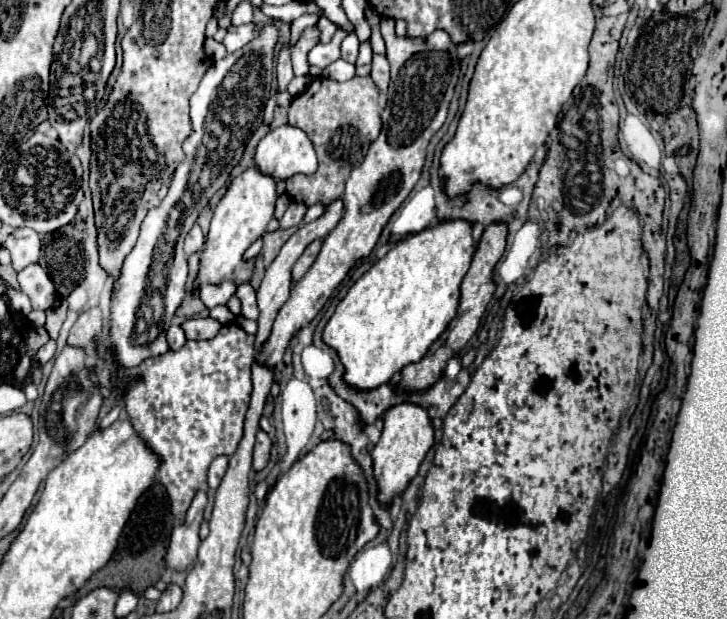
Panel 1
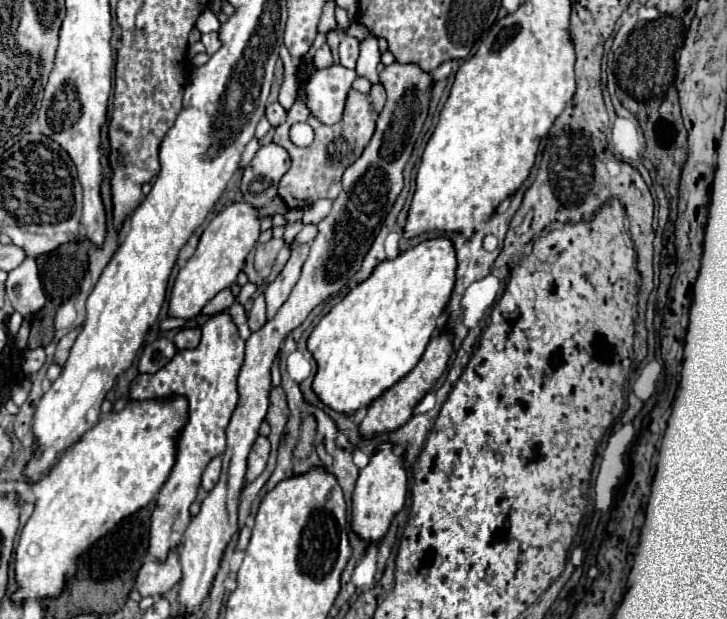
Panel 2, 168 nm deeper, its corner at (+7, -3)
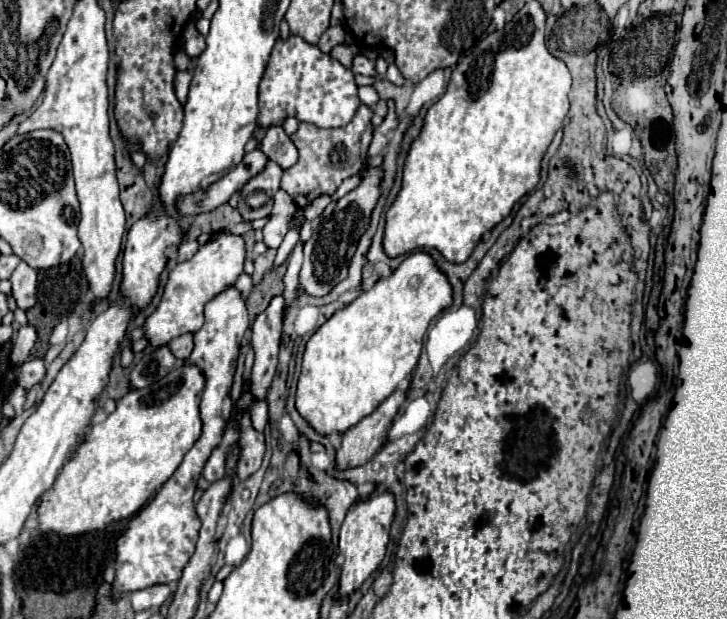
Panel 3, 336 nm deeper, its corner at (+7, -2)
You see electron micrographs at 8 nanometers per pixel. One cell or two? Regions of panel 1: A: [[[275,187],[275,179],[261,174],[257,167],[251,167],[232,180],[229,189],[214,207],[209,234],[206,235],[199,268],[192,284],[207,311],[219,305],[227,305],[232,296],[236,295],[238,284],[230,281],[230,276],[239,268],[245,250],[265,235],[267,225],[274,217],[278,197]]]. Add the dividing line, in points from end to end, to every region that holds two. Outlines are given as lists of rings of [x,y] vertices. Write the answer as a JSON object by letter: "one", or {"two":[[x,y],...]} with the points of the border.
{"A":{"two":[[228,280],[218,285],[206,284],[199,291]]}}

